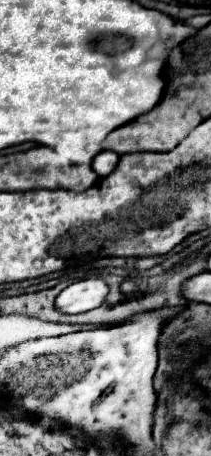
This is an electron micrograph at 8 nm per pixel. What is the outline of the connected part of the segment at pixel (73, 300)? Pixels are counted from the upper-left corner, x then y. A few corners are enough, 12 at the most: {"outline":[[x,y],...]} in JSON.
{"outline":[[100,277],[68,285],[54,301],[60,313],[84,313],[104,303]]}

